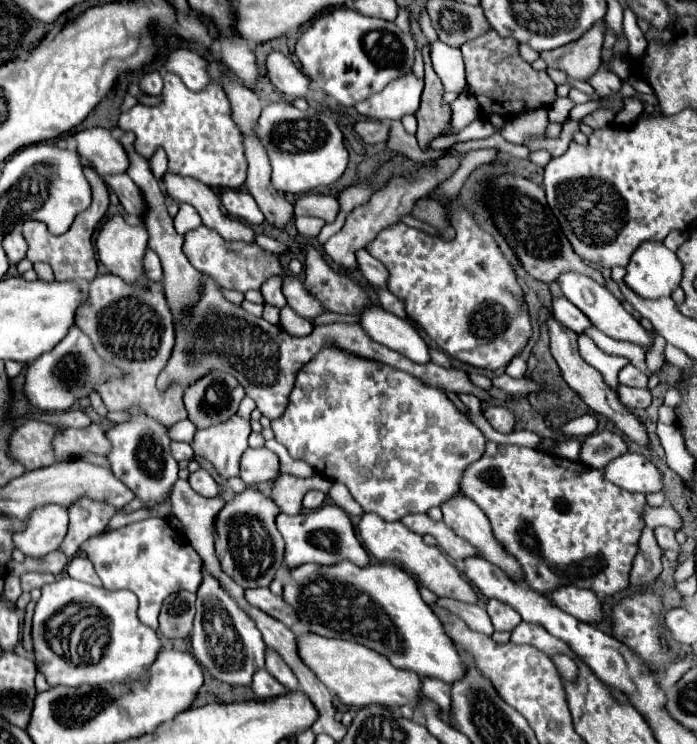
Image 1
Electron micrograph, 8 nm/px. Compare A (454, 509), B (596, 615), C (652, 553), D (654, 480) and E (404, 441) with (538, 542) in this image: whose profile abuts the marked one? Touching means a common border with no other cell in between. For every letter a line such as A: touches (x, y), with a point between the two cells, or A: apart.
A: touches (494, 535)
B: touches (577, 587)
C: touches (634, 556)
D: touches (618, 486)
E: touches (468, 464)

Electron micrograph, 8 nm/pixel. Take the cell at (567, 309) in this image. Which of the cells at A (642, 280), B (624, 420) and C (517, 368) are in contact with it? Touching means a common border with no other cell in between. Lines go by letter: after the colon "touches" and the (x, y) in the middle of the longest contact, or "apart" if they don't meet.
A: apart
B: touches (563, 325)
C: apart

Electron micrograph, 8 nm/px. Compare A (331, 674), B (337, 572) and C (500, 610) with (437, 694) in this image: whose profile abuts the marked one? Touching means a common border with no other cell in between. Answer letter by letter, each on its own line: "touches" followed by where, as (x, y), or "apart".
A: touches (421, 687)
B: touches (437, 678)
C: apart

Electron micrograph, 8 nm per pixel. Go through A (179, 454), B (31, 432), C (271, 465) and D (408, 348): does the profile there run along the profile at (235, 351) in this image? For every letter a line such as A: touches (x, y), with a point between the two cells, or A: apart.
A: apart
B: apart
C: apart
D: touches (389, 347)

